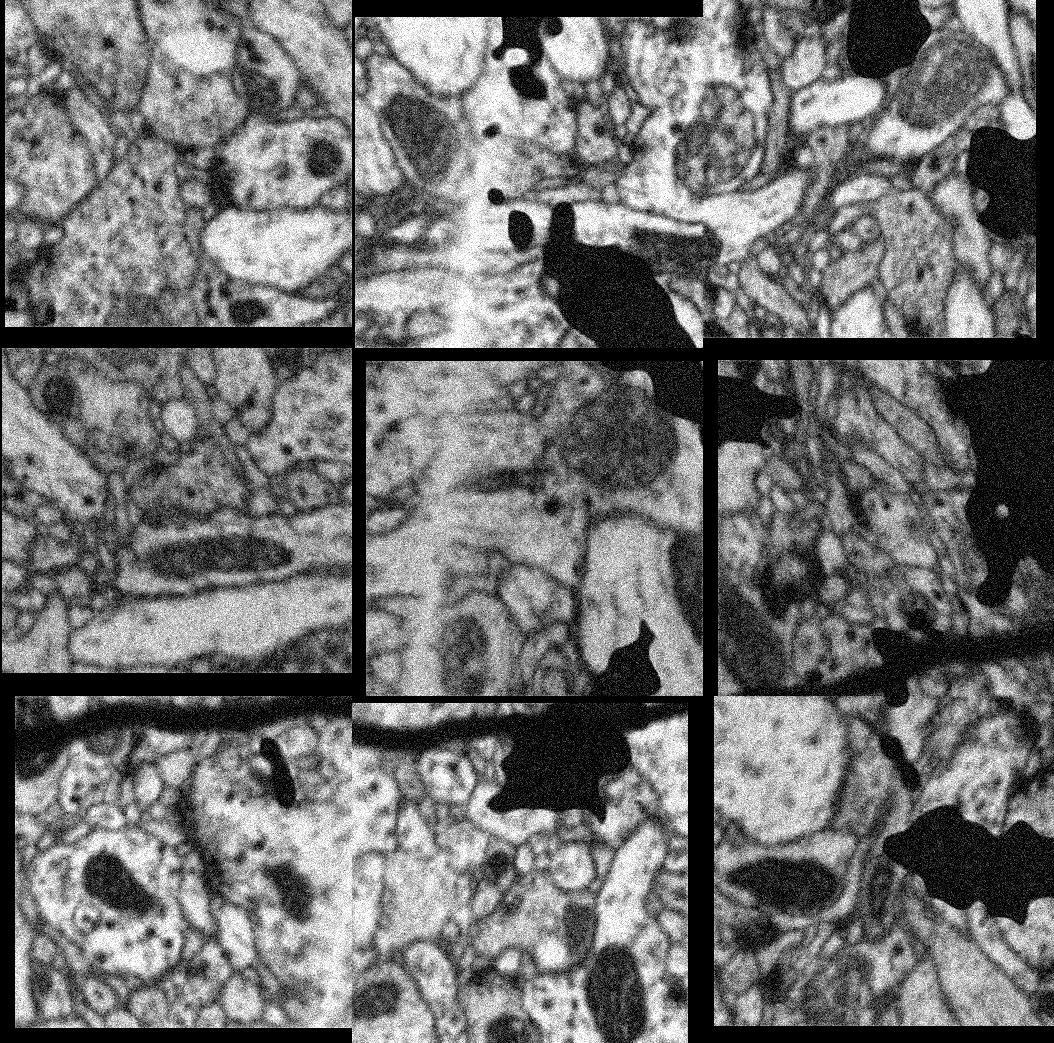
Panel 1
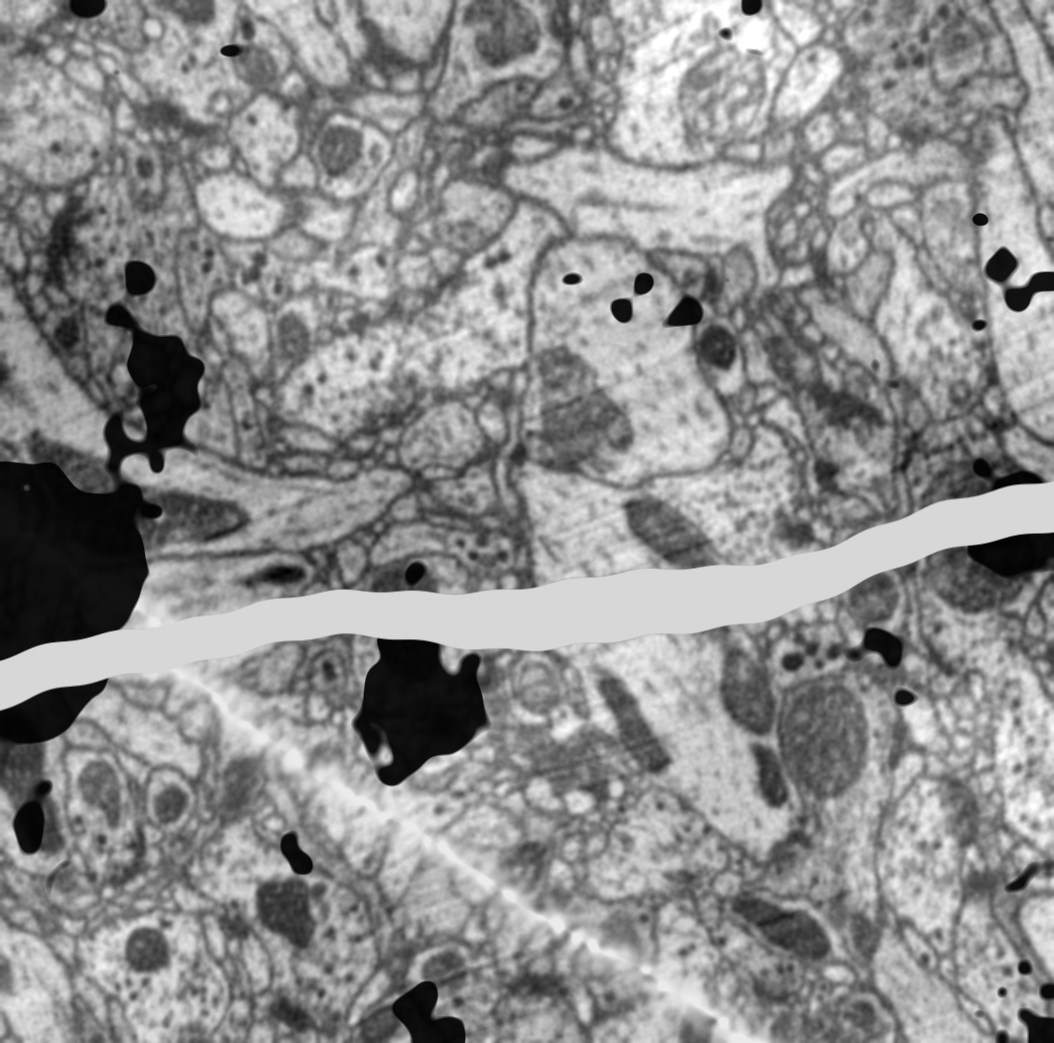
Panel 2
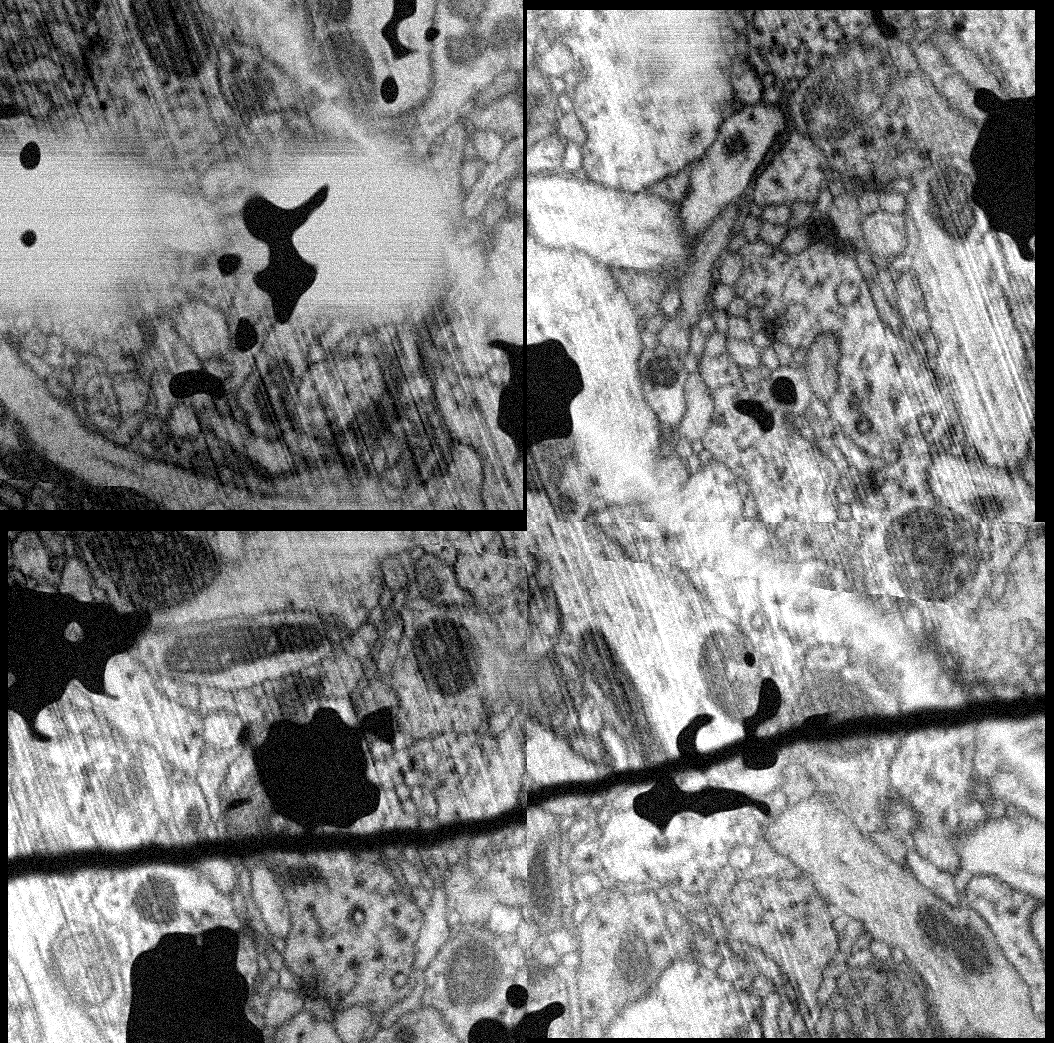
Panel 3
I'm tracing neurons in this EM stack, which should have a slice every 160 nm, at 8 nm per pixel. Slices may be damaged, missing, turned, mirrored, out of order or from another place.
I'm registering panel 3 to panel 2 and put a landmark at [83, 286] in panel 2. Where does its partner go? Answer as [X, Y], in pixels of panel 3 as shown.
[64, 320]

